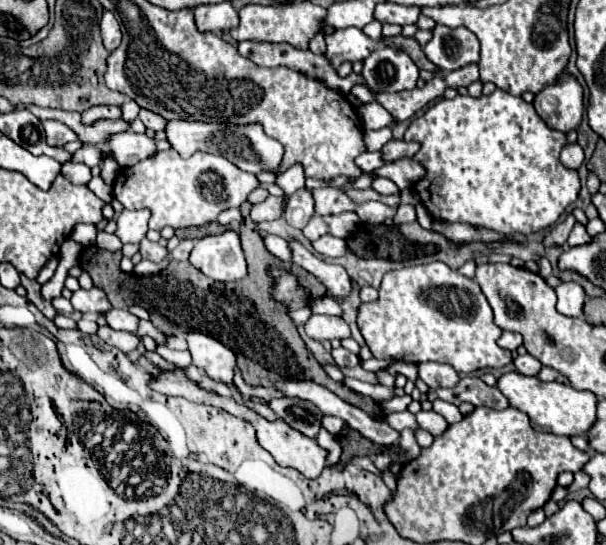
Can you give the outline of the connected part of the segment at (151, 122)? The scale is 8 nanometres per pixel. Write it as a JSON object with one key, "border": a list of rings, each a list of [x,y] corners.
{"border":[[[141,109],[139,113],[139,119],[145,123],[147,129],[155,129],[155,131],[165,131],[165,125],[167,125],[167,119],[163,119],[161,115],[155,115],[153,111],[147,111],[147,109]]]}

